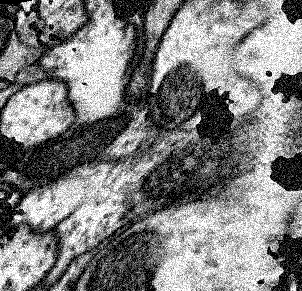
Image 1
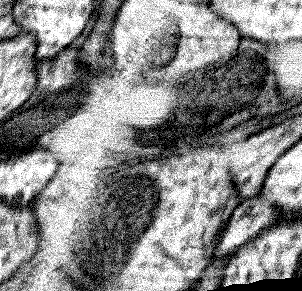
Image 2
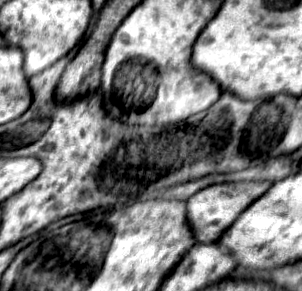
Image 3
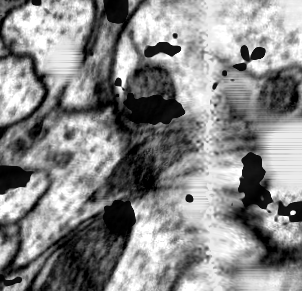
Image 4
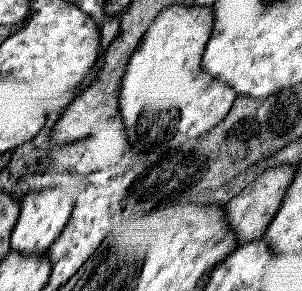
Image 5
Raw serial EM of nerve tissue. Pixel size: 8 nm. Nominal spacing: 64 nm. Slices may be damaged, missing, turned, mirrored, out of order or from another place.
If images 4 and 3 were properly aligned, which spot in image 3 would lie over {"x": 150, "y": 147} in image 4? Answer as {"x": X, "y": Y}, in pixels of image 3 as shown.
{"x": 134, "y": 154}

